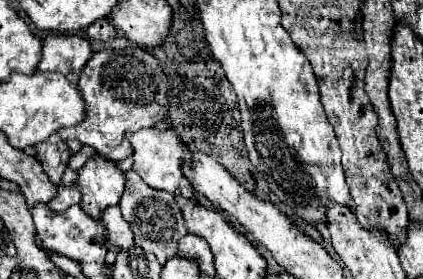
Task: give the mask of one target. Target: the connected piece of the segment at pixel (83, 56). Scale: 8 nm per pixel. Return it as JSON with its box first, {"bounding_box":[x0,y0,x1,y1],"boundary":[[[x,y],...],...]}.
{"bounding_box":[37,34,91,82],"boundary":[[[51,34],[43,38],[43,56],[37,70],[61,72],[69,82],[77,82],[89,58],[91,46],[85,38],[75,34]]]}

